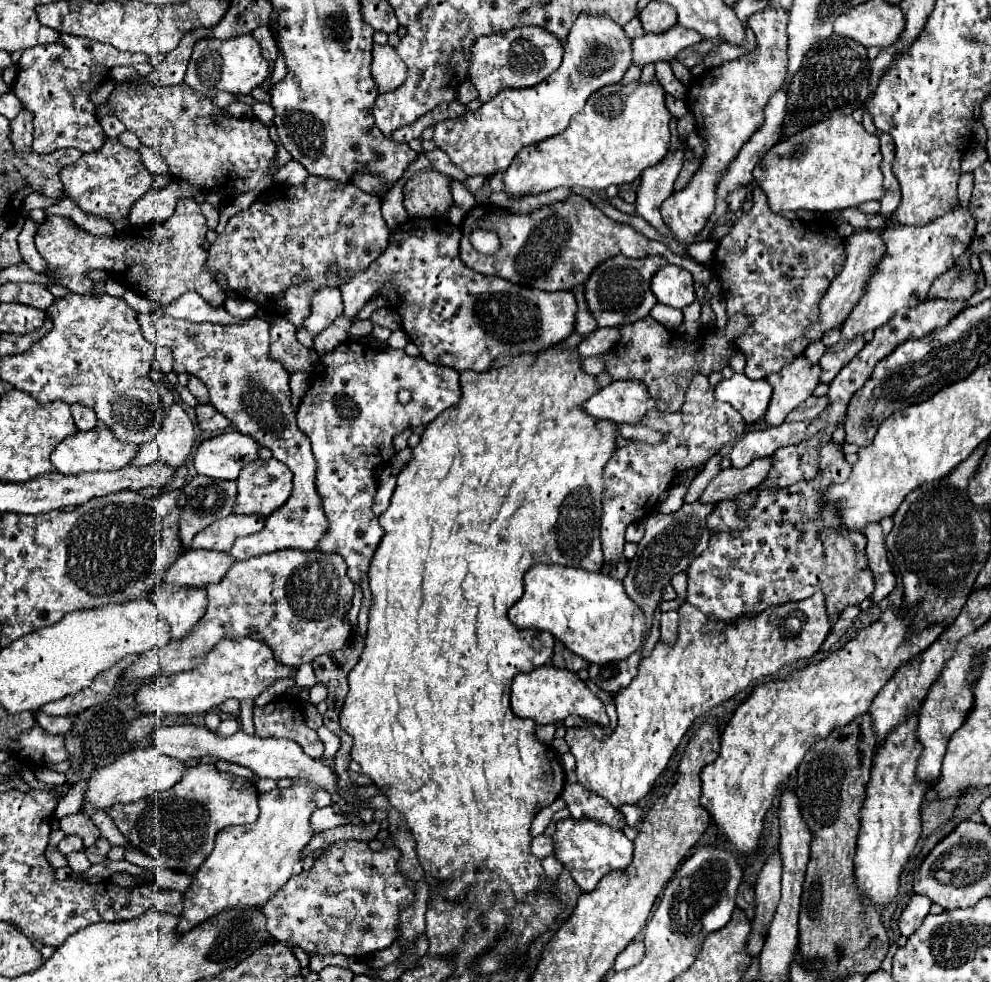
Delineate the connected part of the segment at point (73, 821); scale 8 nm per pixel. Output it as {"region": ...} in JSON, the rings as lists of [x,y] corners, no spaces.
{"region":[[[83,812],[61,818],[59,826],[65,834],[77,834],[83,840],[83,849],[89,848],[99,838],[99,828],[91,822],[89,816],[83,816]]]}

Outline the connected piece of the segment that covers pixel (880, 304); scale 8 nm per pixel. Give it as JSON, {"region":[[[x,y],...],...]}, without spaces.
{"region":[[[961,206],[951,208],[951,212],[945,212],[945,216],[939,220],[931,220],[931,224],[927,226],[885,228],[885,254],[875,266],[859,304],[851,310],[851,316],[847,316],[841,330],[841,340],[853,340],[855,336],[889,322],[897,310],[921,304],[933,280],[947,272],[951,266],[955,266],[955,256],[961,256],[967,250],[973,234],[975,216],[971,216],[969,208]]]}

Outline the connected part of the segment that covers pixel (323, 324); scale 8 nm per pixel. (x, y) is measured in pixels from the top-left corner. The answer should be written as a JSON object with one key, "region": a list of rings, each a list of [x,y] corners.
{"region":[[[321,288],[313,296],[313,308],[307,320],[301,324],[303,330],[317,336],[321,334],[337,316],[343,314],[343,300],[337,288]]]}

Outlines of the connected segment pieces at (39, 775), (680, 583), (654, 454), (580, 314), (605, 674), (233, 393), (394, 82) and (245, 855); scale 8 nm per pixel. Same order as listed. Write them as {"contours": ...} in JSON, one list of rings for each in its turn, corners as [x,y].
{"contours":[[[[49,768],[38,770],[35,775],[38,781],[49,785],[61,785],[66,782],[66,776],[64,773],[58,773]]],[[[677,574],[673,580],[671,580],[673,588],[677,590],[677,598],[673,602],[661,602],[661,612],[669,612],[669,610],[677,610],[683,602],[685,602],[685,588],[687,588],[687,580],[685,580],[685,574]]],[[[695,374],[685,398],[687,398],[685,406],[675,414],[651,410],[643,418],[645,426],[667,434],[663,442],[659,444],[633,442],[623,448],[617,448],[605,466],[601,544],[603,544],[605,562],[611,566],[609,572],[611,578],[623,580],[629,572],[629,560],[623,554],[625,528],[637,520],[647,518],[653,512],[657,498],[665,490],[669,490],[685,470],[707,462],[725,444],[737,440],[745,432],[745,422],[741,414],[731,404],[715,400],[713,386],[709,384],[707,376]]],[[[575,288],[573,294],[577,298],[577,324],[575,324],[575,328],[579,334],[587,336],[589,332],[593,332],[597,328],[597,324],[595,324],[595,318],[591,316],[591,312],[587,312],[587,302],[583,300],[583,288]]],[[[641,650],[633,652],[627,660],[621,662],[607,662],[607,664],[591,664],[589,670],[589,680],[597,684],[597,688],[615,694],[621,686],[627,686],[635,674],[637,666],[641,660]]],[[[139,314],[137,322],[151,344],[165,346],[173,352],[175,374],[185,372],[197,376],[207,386],[211,404],[231,420],[239,432],[255,436],[261,446],[273,452],[273,458],[287,464],[293,472],[293,492],[289,500],[267,518],[261,532],[239,538],[229,554],[235,560],[247,560],[283,548],[315,550],[327,532],[327,518],[315,490],[315,458],[307,436],[295,422],[295,410],[289,402],[289,374],[279,362],[269,358],[269,322],[249,318],[243,324],[223,326],[175,320],[171,316],[157,320],[153,314]]],[[[375,44],[373,46],[373,64],[371,64],[371,72],[373,78],[379,86],[379,92],[389,92],[395,90],[403,84],[405,76],[407,76],[407,66],[405,62],[397,56],[395,48],[385,44]]],[[[311,786],[275,788],[267,794],[259,794],[259,818],[255,824],[229,826],[217,834],[211,856],[203,862],[193,876],[191,888],[185,892],[185,910],[177,930],[187,932],[227,908],[263,906],[291,874],[309,870],[317,854],[303,856],[303,852],[307,842],[315,836],[309,822],[315,810],[317,802],[315,794],[311,794]]]]}

